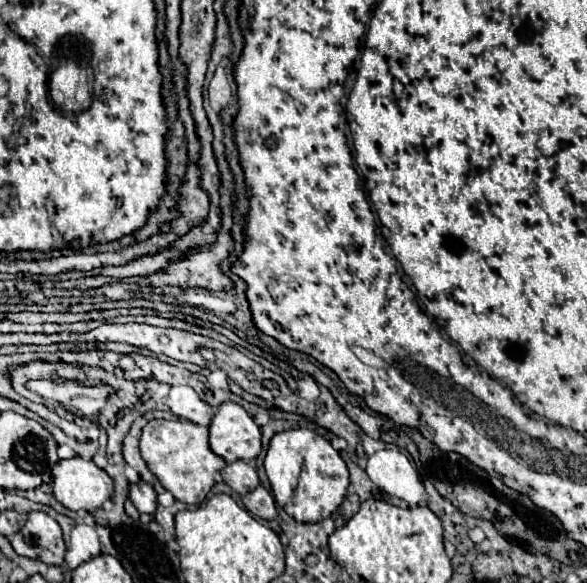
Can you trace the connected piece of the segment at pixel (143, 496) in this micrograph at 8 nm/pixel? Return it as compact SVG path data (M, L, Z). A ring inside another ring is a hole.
M139 480L137 484L131 484L129 498L131 498L131 502L135 504L135 508L139 512L155 514L155 510L157 510L157 494L155 494L153 486L149 486L147 482Z

